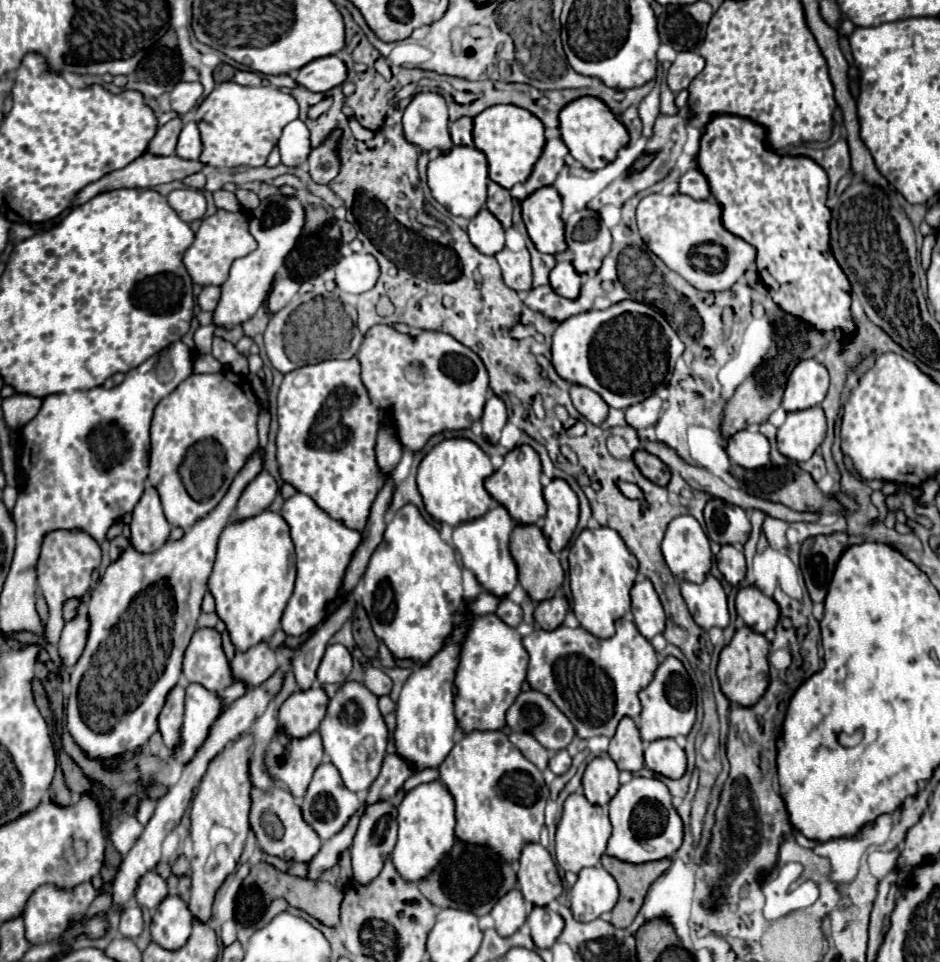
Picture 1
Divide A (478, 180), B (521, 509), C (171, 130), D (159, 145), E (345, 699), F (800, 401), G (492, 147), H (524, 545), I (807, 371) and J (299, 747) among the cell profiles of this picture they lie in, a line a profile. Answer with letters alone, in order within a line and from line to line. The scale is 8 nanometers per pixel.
A
B
C D
E
F I
G
H
J

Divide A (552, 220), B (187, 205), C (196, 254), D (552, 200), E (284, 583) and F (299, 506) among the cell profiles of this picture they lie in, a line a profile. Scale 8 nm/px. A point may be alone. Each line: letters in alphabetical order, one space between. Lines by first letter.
A D
B
C
E
F

